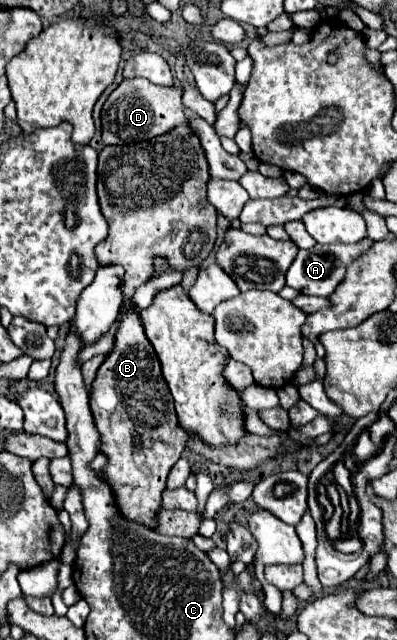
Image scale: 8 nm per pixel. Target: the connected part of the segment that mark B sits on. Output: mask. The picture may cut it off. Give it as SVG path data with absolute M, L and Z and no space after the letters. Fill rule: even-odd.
M128 308L120 314L114 348L106 356L92 384L90 408L102 436L100 452L104 452L110 460L102 478L106 478L106 482L114 488L118 508L122 508L130 520L138 520L154 528L154 512L160 508L166 476L174 462L182 456L190 434L178 426L172 394L164 382L160 360L144 334L140 312L136 308ZM108 394L114 394L110 404Z

